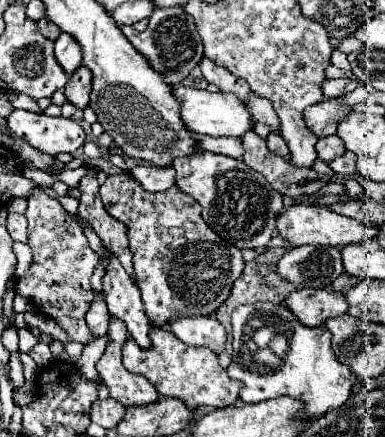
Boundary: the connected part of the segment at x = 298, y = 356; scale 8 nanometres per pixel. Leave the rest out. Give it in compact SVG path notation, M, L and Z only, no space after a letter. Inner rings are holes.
M244 305L238 307L232 313L232 363L228 365L228 375L232 379L240 379L244 387L240 389L240 399L244 403L258 403L282 395L290 395L296 399L302 399L306 403L306 415L304 417L322 417L330 409L340 407L350 391L352 391L352 379L354 373L336 359L332 351L332 335L324 327L306 327L296 319L296 331L294 341L290 341L288 355L278 369L270 369L266 363L254 363L254 355L258 353L258 347L252 339L252 327L248 325L248 317L254 311L254 307Z

